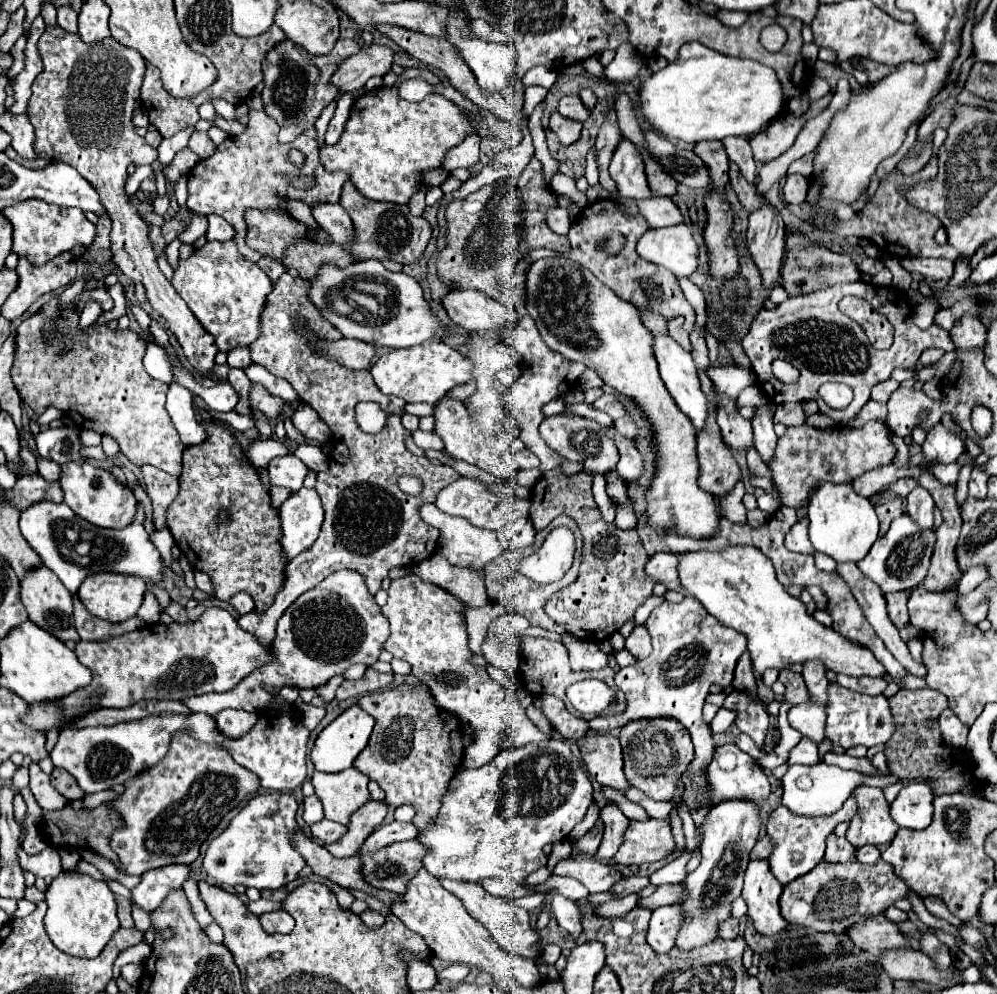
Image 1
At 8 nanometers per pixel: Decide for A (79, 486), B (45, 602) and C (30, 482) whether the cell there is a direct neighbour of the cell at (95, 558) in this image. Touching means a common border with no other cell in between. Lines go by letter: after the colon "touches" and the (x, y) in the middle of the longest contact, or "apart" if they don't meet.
A: touches (92, 523)
B: touches (58, 578)
C: touches (41, 500)

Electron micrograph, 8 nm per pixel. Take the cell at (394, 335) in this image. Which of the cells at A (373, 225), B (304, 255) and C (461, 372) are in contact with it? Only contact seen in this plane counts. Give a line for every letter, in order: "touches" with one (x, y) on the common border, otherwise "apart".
A: touches (367, 259)
B: touches (331, 264)
C: touches (416, 345)

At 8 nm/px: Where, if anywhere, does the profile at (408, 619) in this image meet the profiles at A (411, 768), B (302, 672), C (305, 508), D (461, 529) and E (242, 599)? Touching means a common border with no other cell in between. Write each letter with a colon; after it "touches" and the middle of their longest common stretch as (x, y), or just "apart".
A: touches (438, 705)
B: touches (388, 626)
C: apart
D: apart
E: apart

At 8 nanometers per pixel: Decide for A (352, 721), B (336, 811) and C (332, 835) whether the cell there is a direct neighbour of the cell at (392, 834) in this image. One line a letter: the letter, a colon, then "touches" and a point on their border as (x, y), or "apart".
A: apart
B: apart
C: apart

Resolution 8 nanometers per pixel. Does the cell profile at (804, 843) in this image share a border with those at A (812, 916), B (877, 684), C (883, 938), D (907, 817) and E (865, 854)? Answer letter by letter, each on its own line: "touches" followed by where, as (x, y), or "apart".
A: touches (804, 874)
B: apart
C: apart
D: apart
E: apart

